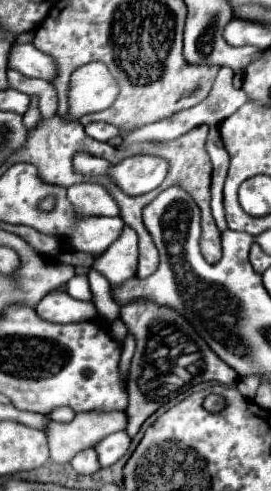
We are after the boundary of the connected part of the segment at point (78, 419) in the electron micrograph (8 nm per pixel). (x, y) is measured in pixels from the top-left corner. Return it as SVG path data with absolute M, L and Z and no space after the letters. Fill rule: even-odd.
M81 412L75 414L75 418L70 423L57 423L48 418L47 440L51 462L55 464L69 464L81 448L95 448L105 436L125 430L125 412Z

